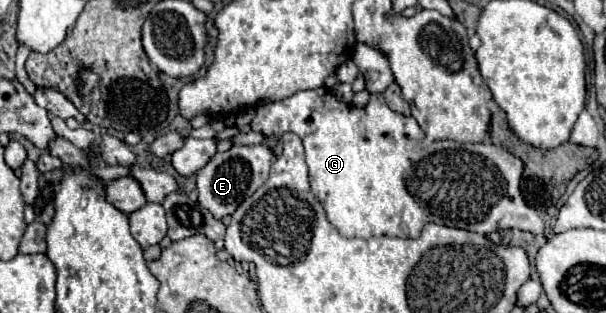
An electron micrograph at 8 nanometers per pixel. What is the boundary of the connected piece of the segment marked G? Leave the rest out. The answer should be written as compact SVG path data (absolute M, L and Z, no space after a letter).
M317 88L317 90L303 90L303 92L295 92L289 98L283 98L279 102L271 102L267 106L257 108L255 118L251 120L251 128L263 132L265 136L271 134L285 134L285 132L295 132L305 146L305 158L307 158L307 166L309 166L309 184L313 194L319 198L319 202L323 204L325 212L327 212L327 220L333 224L333 228L337 228L343 236L347 238L373 238L373 236L399 236L399 238L419 238L419 232L423 230L425 224L435 222L435 224L445 224L451 228L463 228L463 230L473 230L479 234L491 234L493 230L499 228L519 228L519 230L527 230L533 234L543 234L543 218L537 214L535 208L527 206L527 202L521 196L521 174L523 174L523 162L509 154L507 150L495 146L495 144L461 144L461 142L453 142L453 140L439 140L435 144L429 146L421 146L423 142L423 130L419 128L417 120L413 116L403 116L399 112L393 112L387 104L383 94L371 94L371 100L367 106L357 108L353 104L345 104L339 102L327 88Z

